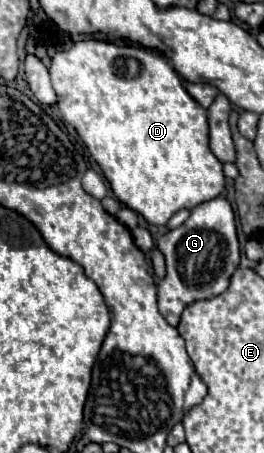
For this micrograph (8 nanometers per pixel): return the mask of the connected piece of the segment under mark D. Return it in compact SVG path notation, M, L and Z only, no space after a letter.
M80 41L68 51L52 57L52 87L58 95L58 107L64 123L70 123L86 149L110 181L114 197L128 209L140 213L150 225L166 225L180 209L194 209L204 201L222 195L226 177L222 163L208 147L208 117L184 89L180 75L154 51L120 47L104 41Z

